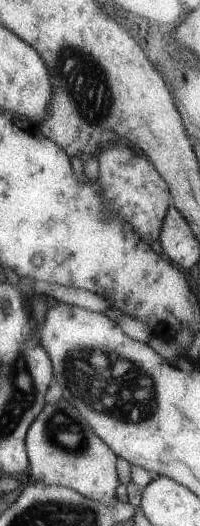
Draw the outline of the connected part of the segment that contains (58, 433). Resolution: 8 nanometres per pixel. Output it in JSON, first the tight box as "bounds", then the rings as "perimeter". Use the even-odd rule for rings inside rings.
{"bounds":[25,400,116,505],"perimeter":[[[66,400],[44,403],[25,434],[26,472],[35,482],[64,487],[86,498],[111,505],[116,499],[116,455],[96,436],[80,413]]]}

